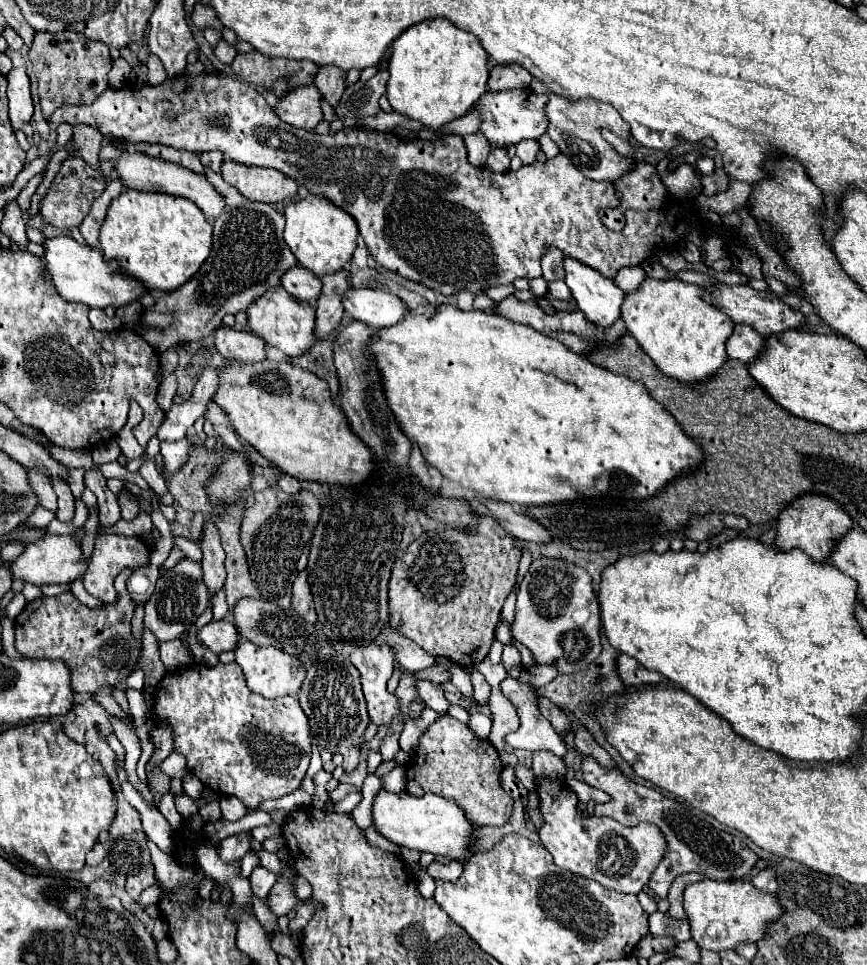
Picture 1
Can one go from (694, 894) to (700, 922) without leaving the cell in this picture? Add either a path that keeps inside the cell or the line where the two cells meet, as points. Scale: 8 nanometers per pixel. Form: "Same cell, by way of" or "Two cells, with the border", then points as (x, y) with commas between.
Same cell, by way of (699, 919)

